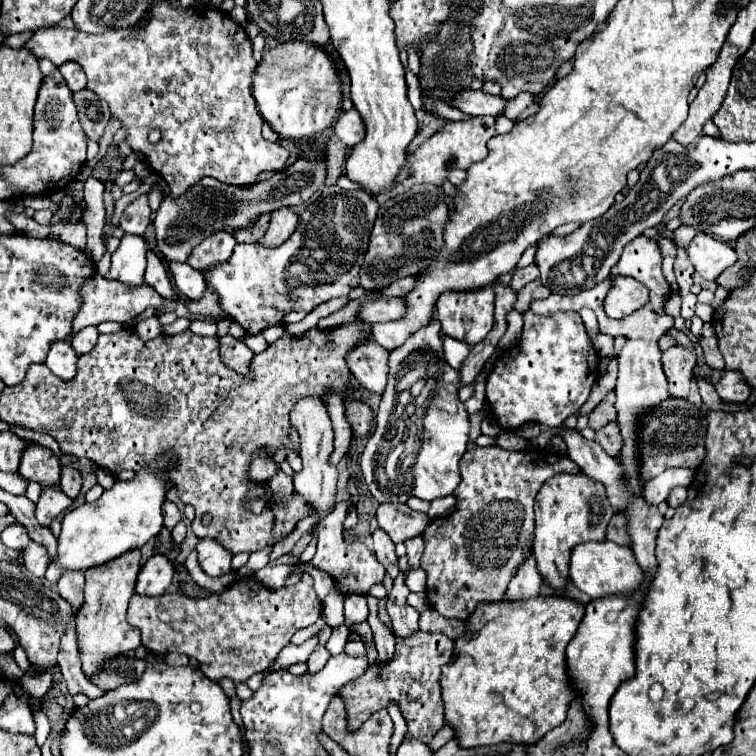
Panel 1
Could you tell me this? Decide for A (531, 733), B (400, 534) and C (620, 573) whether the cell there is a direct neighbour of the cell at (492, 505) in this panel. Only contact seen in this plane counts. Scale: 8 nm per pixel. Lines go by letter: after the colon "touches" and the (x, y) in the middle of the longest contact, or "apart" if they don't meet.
A: touches (480, 603)
B: touches (425, 527)
C: apart

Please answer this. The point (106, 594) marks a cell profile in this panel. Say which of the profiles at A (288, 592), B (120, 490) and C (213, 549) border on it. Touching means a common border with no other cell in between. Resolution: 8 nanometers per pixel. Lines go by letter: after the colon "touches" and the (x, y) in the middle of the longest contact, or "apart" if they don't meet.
A: touches (130, 621)
B: touches (112, 559)
C: apart

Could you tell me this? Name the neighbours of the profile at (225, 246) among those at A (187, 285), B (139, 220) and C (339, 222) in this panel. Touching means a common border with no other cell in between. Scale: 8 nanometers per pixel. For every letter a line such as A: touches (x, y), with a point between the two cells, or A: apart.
A: touches (193, 267)
B: apart
C: touches (223, 261)

